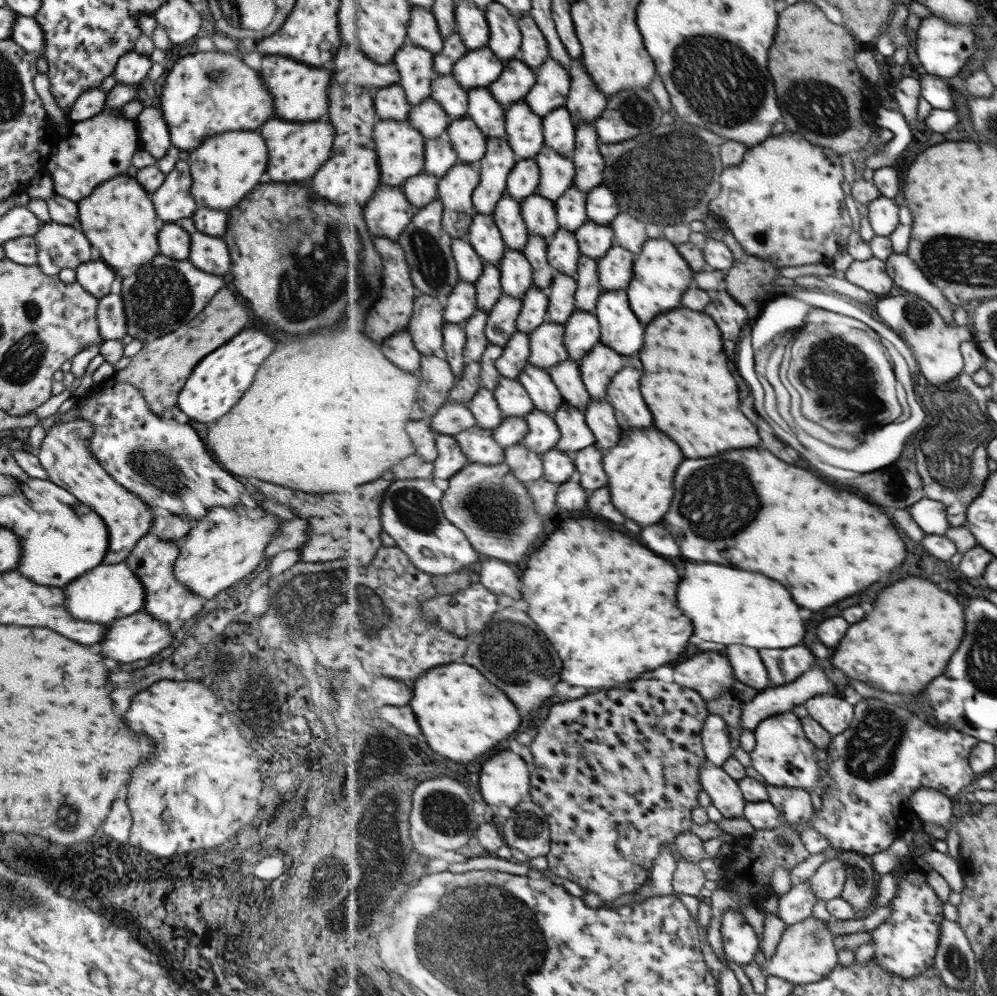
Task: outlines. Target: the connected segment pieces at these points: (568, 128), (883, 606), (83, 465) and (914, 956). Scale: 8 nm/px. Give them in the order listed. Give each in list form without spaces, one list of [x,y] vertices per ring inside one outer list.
[[[561,107],[543,117],[546,144],[559,154],[573,159],[576,149],[576,126],[569,109]]]
[[[913,576],[881,592],[881,596],[875,602],[871,622],[867,614],[863,622],[855,624],[855,628],[853,626],[849,628],[847,642],[845,640],[841,642],[839,650],[833,656],[833,664],[841,668],[847,676],[883,688],[887,692],[917,695],[929,686],[931,680],[945,674],[947,664],[961,646],[963,638],[965,638],[965,606],[955,596],[941,590],[933,580]]]
[[[85,419],[55,423],[45,432],[36,457],[45,469],[49,482],[70,492],[77,501],[94,510],[103,519],[108,534],[108,549],[100,563],[117,564],[126,558],[142,536],[149,534],[153,514],[147,503],[119,486],[97,464],[95,457],[87,452],[91,432],[91,423]]]
[[[915,857],[910,862],[897,865],[891,873],[898,880],[895,897],[889,902],[892,915],[869,931],[873,934],[872,958],[887,971],[905,979],[912,979],[923,975],[929,966],[936,964],[939,939],[942,938],[944,902],[935,889],[927,885],[926,874],[915,864]]]

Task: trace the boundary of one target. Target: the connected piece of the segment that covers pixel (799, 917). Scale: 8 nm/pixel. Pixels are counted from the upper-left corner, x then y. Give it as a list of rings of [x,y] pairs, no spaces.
[[[812,878],[792,888],[779,898],[778,917],[787,926],[795,925],[813,915],[813,906],[817,904],[818,896],[812,889]]]

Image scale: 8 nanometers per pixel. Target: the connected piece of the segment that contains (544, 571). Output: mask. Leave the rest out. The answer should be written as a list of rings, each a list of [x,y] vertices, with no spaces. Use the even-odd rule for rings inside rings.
[[[579,518],[579,520],[571,520],[567,524],[563,524],[557,532],[553,532],[547,540],[547,544],[537,550],[531,560],[529,560],[529,570],[525,572],[523,576],[523,594],[525,594],[525,600],[529,602],[529,614],[531,618],[539,624],[539,628],[549,636],[549,640],[553,642],[553,646],[557,648],[559,656],[563,658],[565,662],[565,668],[563,668],[563,680],[565,682],[571,682],[571,686],[585,686],[588,690],[588,694],[591,692],[598,692],[601,689],[614,689],[621,686],[623,683],[637,680],[637,676],[646,677],[648,674],[643,672],[651,672],[651,670],[657,670],[673,660],[677,660],[681,654],[683,654],[683,646],[687,650],[689,646],[689,638],[693,636],[695,632],[695,626],[693,622],[685,616],[683,610],[679,610],[679,604],[677,604],[677,590],[679,590],[679,582],[681,582],[681,574],[677,570],[677,566],[671,562],[671,560],[665,560],[661,556],[657,556],[653,550],[645,548],[637,538],[631,538],[623,532],[617,532],[613,528],[609,528],[605,522],[599,522],[599,520],[591,520],[591,518]]]

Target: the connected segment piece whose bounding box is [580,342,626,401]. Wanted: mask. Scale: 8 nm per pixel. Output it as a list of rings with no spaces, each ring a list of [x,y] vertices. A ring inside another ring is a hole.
[[[601,342],[581,360],[583,380],[596,401],[608,397],[608,386],[614,376],[624,367],[626,358],[615,349]]]

